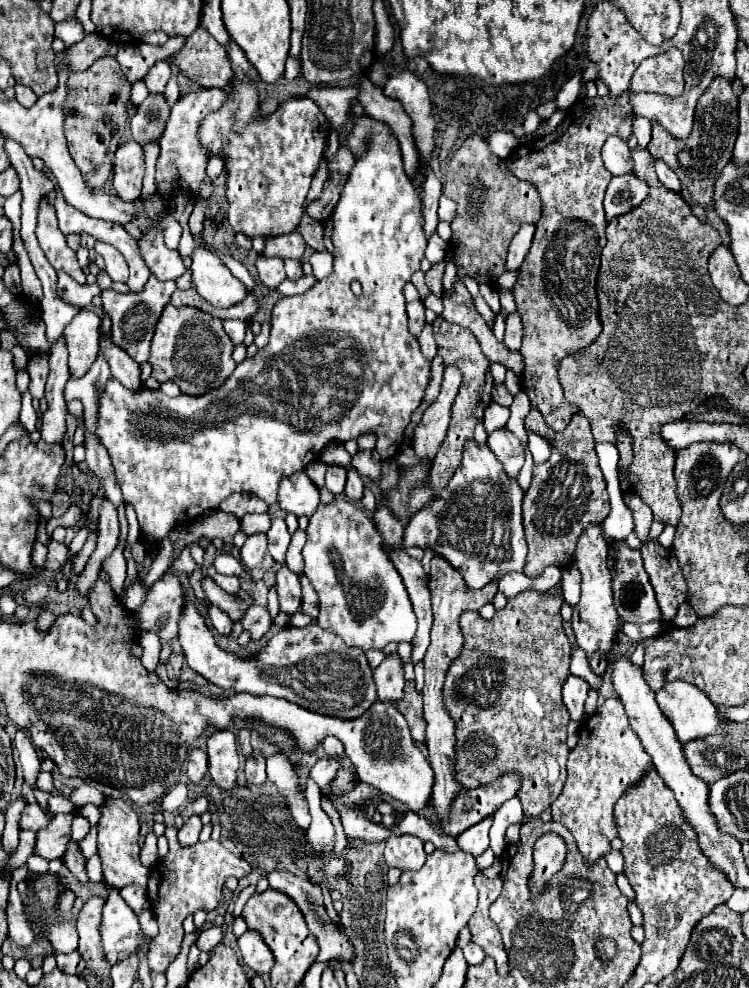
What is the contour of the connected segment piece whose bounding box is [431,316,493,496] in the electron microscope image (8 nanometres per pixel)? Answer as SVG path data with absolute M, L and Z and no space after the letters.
M441 316L435 320L433 330L435 330L433 336L435 336L435 342L437 342L439 354L443 356L443 362L445 364L457 364L463 372L463 384L461 384L461 390L459 390L459 394L453 402L453 420L449 424L447 436L443 440L443 444L441 444L441 448L435 456L433 468L431 468L431 486L433 486L435 496L437 496L437 492L441 492L441 488L451 480L453 472L457 470L457 464L461 462L461 448L463 448L465 440L473 438L473 428L483 418L483 412L491 402L493 378L489 374L489 360L485 358L485 354L479 348L477 338L469 330L465 330L457 324L449 324Z

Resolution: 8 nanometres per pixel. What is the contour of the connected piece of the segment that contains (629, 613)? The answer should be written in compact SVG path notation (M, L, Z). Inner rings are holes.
M623 540L613 542L609 548L609 558L607 558L609 572L613 576L613 604L615 610L621 618L621 622L631 622L631 624L645 624L653 620L661 620L661 610L657 608L655 592L653 586L649 584L649 576L643 568L643 558L639 550L629 548Z

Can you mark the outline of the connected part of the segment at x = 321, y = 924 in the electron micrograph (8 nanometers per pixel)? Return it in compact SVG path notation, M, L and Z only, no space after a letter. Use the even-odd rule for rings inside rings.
M277 870L271 872L271 874L267 874L267 878L269 878L271 888L277 888L279 892L285 892L289 898L295 900L295 904L297 904L299 910L303 912L305 922L307 922L311 934L317 938L319 948L321 948L319 954L317 954L317 962L327 962L329 958L335 958L335 956L343 956L347 962L353 960L353 948L351 948L349 940L345 938L343 928L331 924L327 912L325 912L323 896L321 896L321 888L319 888L319 884L313 886L313 884L309 882L309 878L301 878L301 876L295 876L295 874L289 874L289 872L277 872Z

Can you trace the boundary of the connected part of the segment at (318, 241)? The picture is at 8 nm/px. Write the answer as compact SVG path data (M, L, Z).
M307 214L301 218L301 224L299 224L299 234L303 236L303 240L313 248L313 250L325 250L325 244L323 244L323 224L309 218Z

